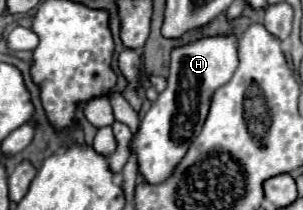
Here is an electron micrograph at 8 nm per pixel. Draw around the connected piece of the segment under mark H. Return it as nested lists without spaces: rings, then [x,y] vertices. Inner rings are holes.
[[[233,36],[203,38],[171,52],[167,88],[153,102],[153,106],[141,120],[139,130],[129,142],[129,150],[137,156],[139,174],[147,182],[161,184],[173,174],[173,168],[177,168],[177,164],[183,160],[191,140],[201,132],[201,126],[207,118],[211,94],[231,80],[235,68],[237,40]]]

